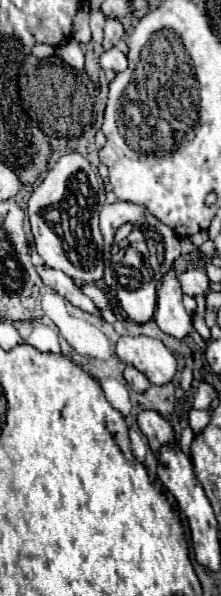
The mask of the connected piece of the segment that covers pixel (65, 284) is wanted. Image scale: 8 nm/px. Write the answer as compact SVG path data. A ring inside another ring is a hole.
M35 264L35 270L37 270L37 274L41 276L41 280L43 280L45 286L53 288L55 292L59 292L59 294L61 294L65 300L69 300L73 306L77 306L77 308L81 308L81 310L85 310L85 312L89 312L89 314L97 314L97 316L99 316L99 308L95 306L95 302L93 302L91 298L87 298L85 294L81 294L79 286L75 286L75 282L73 282L69 276L65 276L65 274L59 272L59 270L47 268L45 264Z

